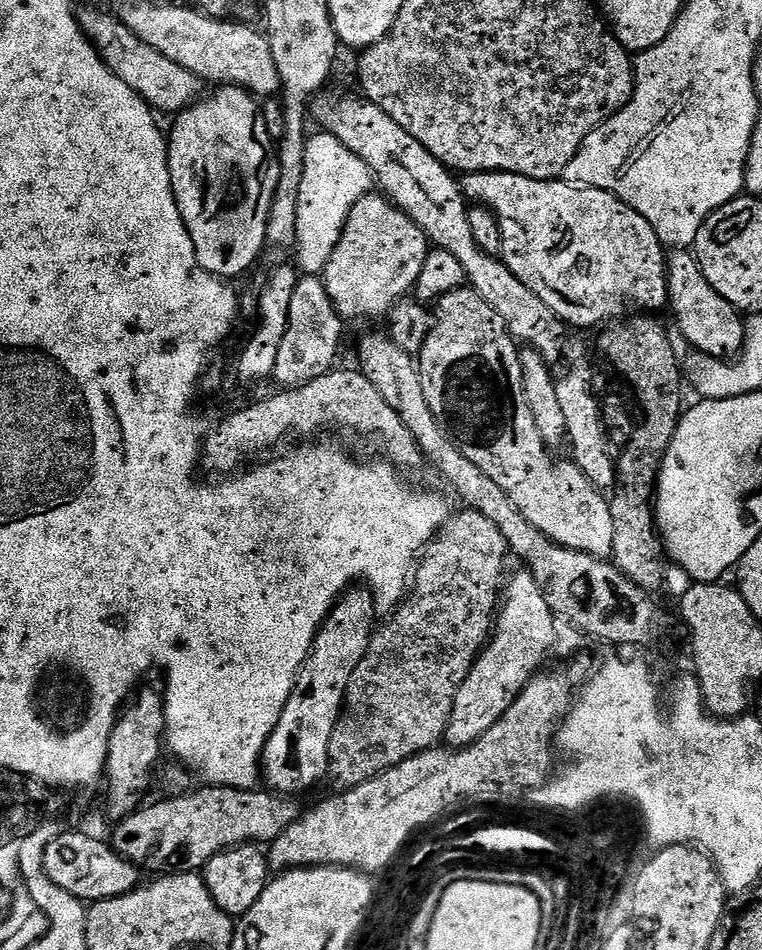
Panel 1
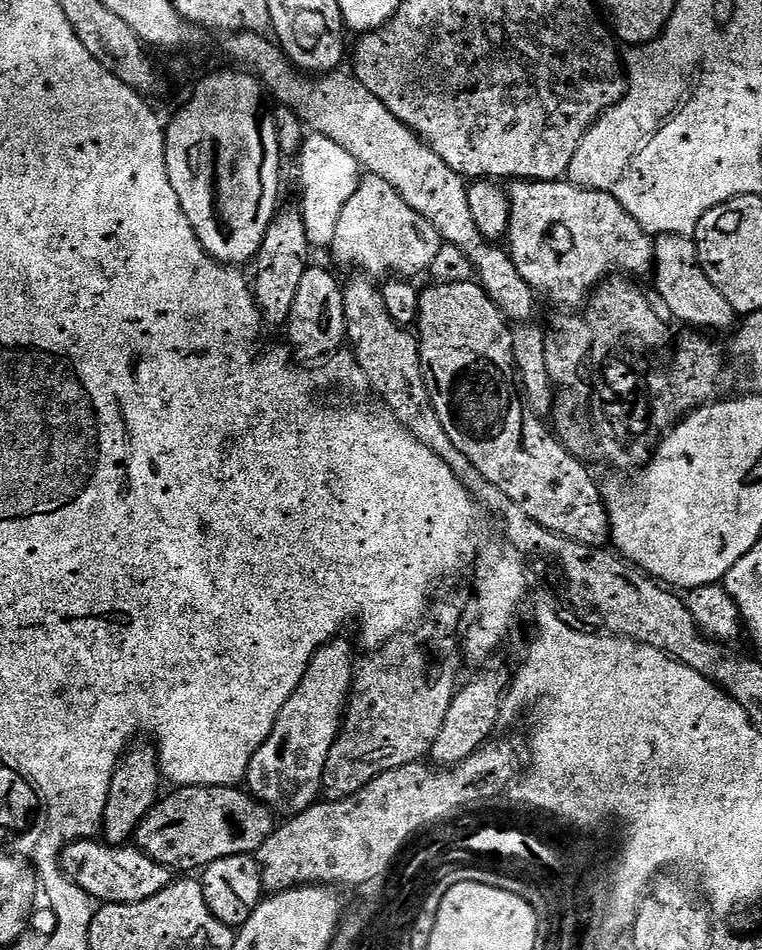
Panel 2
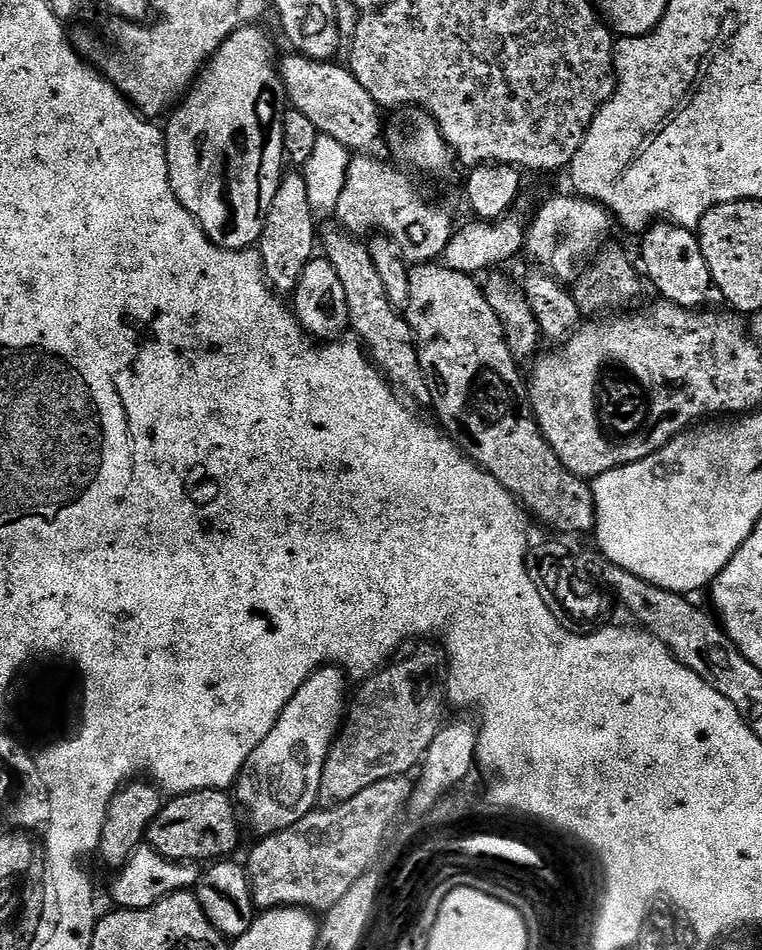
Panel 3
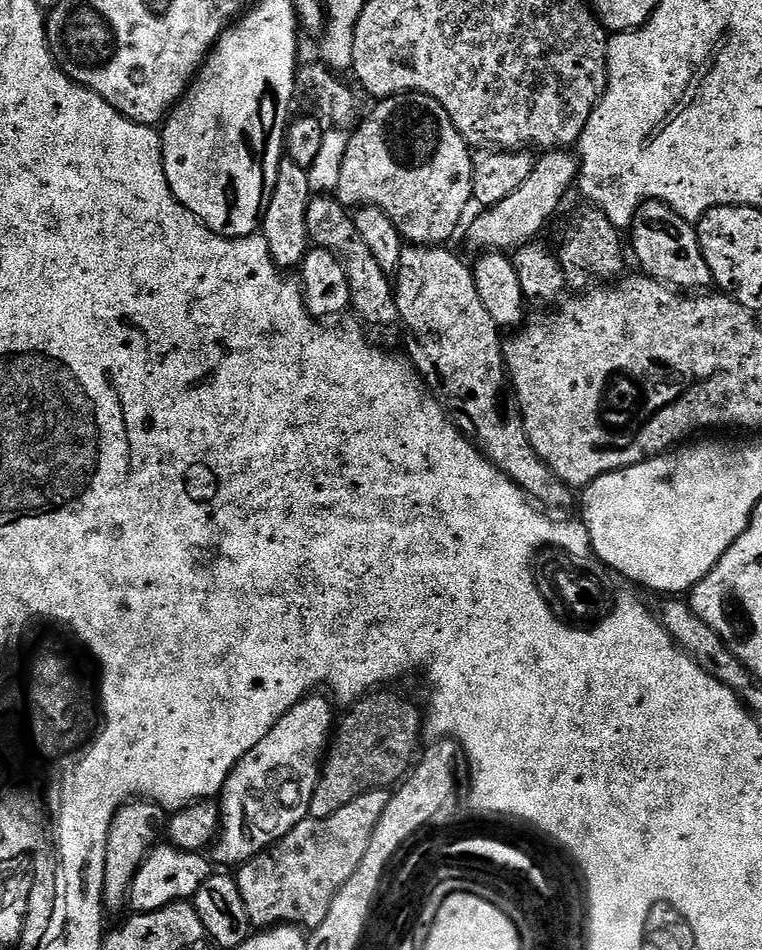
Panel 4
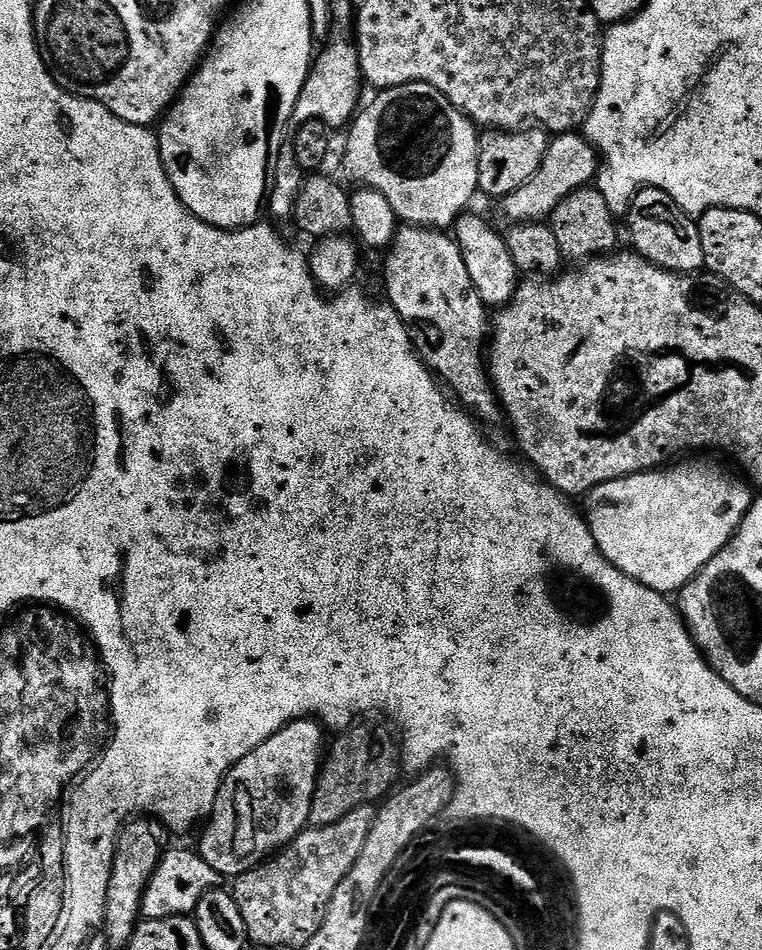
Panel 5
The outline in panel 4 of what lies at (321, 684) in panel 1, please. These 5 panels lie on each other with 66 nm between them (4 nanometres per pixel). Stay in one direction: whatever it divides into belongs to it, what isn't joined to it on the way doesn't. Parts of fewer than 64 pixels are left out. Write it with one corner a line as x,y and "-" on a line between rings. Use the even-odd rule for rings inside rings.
309,694
299,700
226,778
224,790
218,797
222,823
214,844
217,865
245,864
290,834
298,822
309,819
310,802
334,732
333,701
327,695
320,695

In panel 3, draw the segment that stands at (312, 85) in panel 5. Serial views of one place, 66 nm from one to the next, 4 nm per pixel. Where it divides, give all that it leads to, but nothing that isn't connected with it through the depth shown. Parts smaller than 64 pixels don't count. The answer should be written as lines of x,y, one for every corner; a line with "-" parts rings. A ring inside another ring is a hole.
285,173
270,204
263,234
258,241
258,251
263,258
265,280
277,293
293,293
297,282
300,281
302,271
315,257
318,230
316,224
314,228
314,219
316,213
308,198
308,188
303,173

